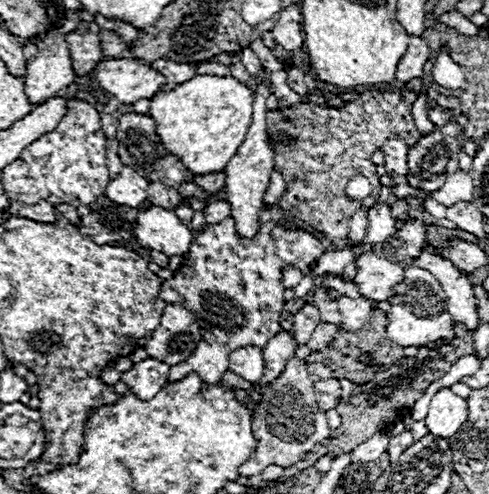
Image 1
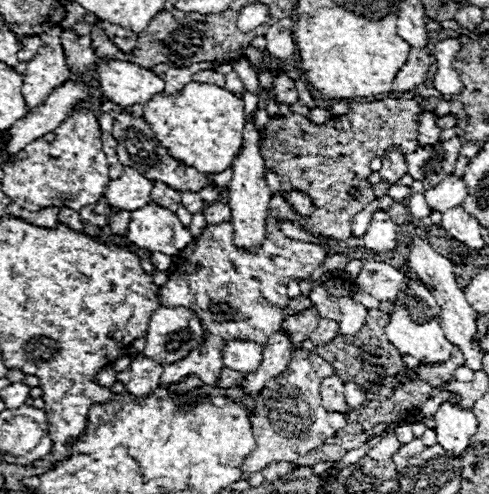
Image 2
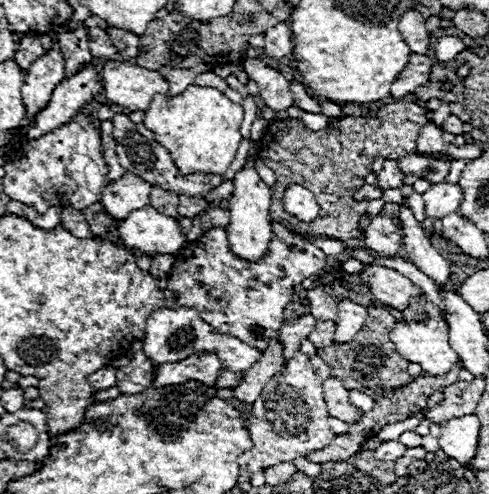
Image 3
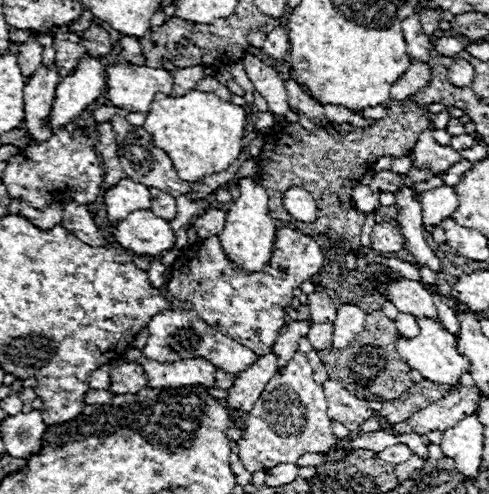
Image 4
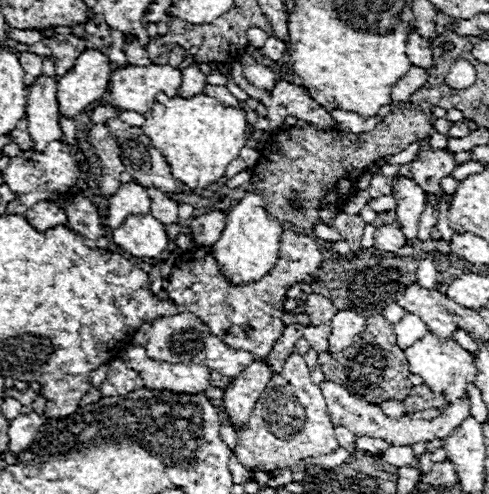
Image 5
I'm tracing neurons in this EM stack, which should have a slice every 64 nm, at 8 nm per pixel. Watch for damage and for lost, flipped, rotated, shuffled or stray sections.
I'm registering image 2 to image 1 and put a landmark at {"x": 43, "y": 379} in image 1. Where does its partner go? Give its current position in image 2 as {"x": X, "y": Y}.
{"x": 45, "y": 382}

